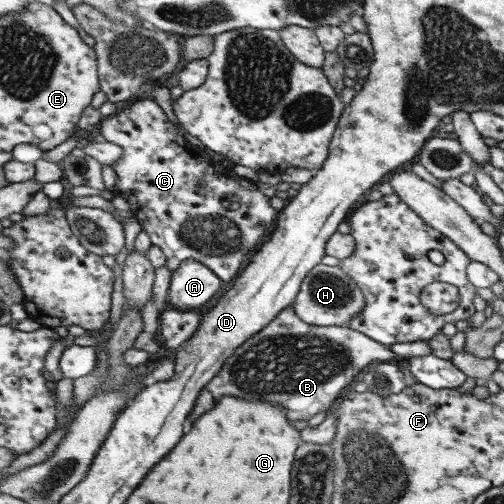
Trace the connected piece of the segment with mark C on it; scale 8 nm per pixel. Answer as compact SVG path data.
M143 98L141 101L138 101L137 104L133 104L133 108L127 108L127 110L123 110L118 114L114 113L112 116L106 117L104 121L100 123L100 126L100 134L107 142L114 142L124 148L124 155L111 166L117 176L114 192L126 198L132 204L132 214L138 219L141 228L147 232L152 244L164 250L166 254L166 265L172 272L175 272L181 266L181 263L193 259L201 261L205 266L213 269L213 272L216 272L217 276L219 276L221 280L224 280L226 285L235 282L236 278L239 277L239 272L241 272L241 266L243 266L243 264L247 266L251 262L253 256L260 251L260 248L263 247L265 242L269 242L269 238L273 236L273 232L276 230L279 211L271 206L269 196L260 191L258 187L259 183L251 182L251 180L247 180L247 178L237 176L232 168L227 168L225 165L215 162L206 152L200 151L192 146L178 131L175 124L169 121L169 118L167 118L165 112L163 112L163 108L161 108L153 98Z

